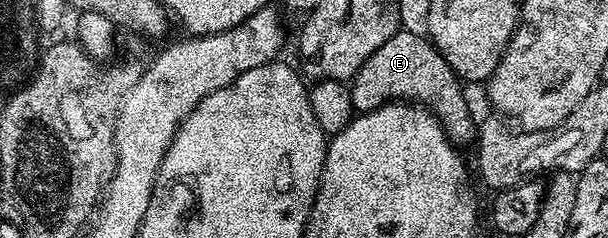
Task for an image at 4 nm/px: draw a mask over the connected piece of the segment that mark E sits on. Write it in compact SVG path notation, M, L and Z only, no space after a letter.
M401 29L364 62L350 81L350 93L357 113L371 112L384 103L401 100L420 103L440 121L442 130L456 146L470 145L477 137L477 123L462 90L463 83L437 47L427 37Z

